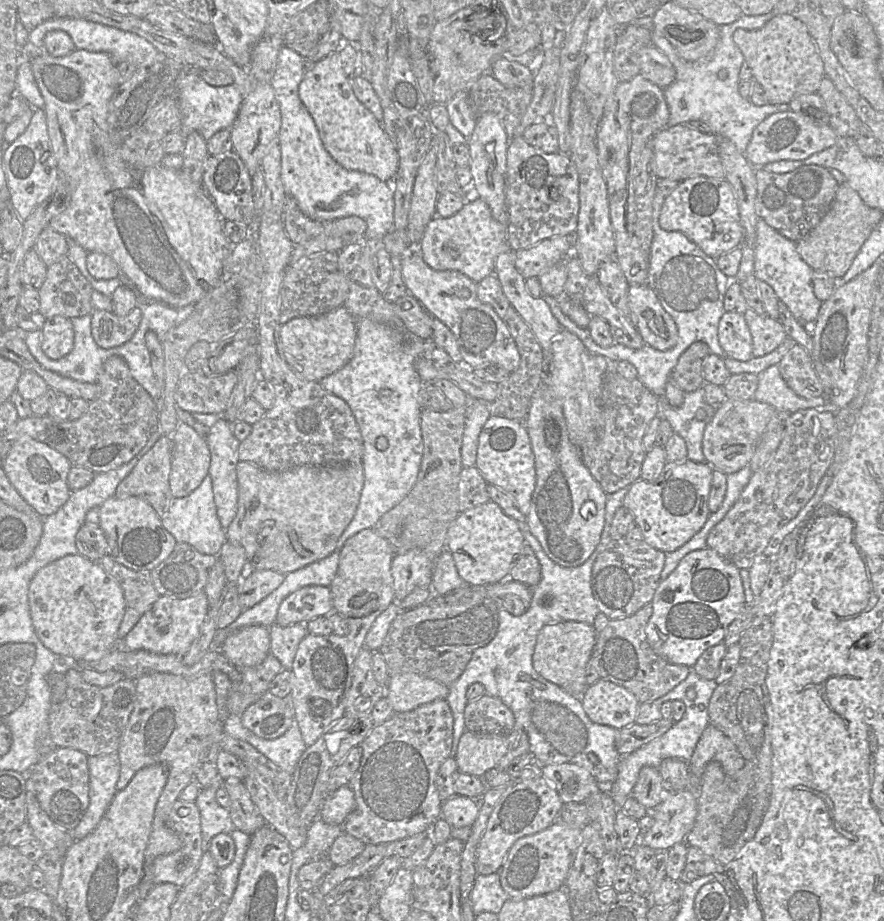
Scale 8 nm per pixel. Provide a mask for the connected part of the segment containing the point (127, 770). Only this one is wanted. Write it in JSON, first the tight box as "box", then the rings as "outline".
{"box":[116,673,280,867],"outline":[[[151,673],[136,680],[136,699],[134,707],[117,750],[120,761],[120,775],[116,790],[120,791],[125,788],[137,772],[147,766],[163,764],[168,770],[168,779],[155,807],[151,833],[144,852],[145,867],[148,867],[158,856],[176,852],[180,848],[179,838],[166,826],[165,820],[181,791],[189,783],[194,781],[196,766],[201,754],[206,749],[211,746],[218,746],[222,751],[234,754],[244,762],[247,767],[255,767],[257,771],[271,775],[271,777],[274,777],[280,770],[277,765],[267,759],[250,744],[227,734],[223,730],[224,721],[225,719],[220,718],[212,673],[185,677],[169,673]]]}

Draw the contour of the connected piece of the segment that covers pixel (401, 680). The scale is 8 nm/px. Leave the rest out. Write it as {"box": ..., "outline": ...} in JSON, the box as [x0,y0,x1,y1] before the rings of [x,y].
{"box":[386,673,448,713],"outline":[[[416,673],[392,674],[386,694],[394,713],[407,712],[436,700],[446,699],[448,687]]]}

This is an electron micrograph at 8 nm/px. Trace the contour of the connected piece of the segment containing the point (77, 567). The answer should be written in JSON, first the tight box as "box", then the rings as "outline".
{"box":[28,555,127,661],"outline":[[[82,555],[64,556],[41,568],[28,589],[30,616],[41,643],[58,657],[95,661],[119,643],[118,629],[127,608],[116,580]]]}

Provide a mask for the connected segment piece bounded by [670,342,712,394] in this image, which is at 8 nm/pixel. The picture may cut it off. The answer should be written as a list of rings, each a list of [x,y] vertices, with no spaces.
[[[704,342],[690,345],[672,369],[670,381],[673,381],[685,394],[702,387],[705,383],[702,376],[703,361],[710,354],[711,350]]]

